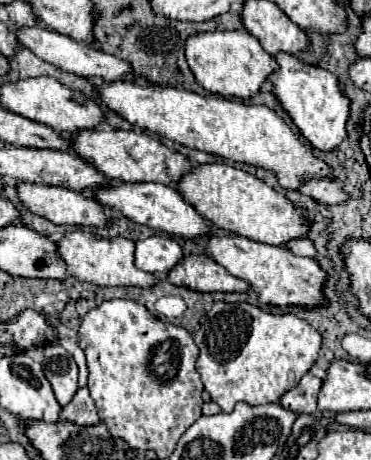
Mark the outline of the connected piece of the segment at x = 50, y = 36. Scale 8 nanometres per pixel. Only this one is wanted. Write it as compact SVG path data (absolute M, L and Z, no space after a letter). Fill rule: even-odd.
M32 25L32 27L20 27L16 29L16 39L22 47L30 49L34 55L38 55L40 59L68 71L68 73L74 73L74 75L82 75L82 77L90 77L90 79L104 79L104 81L118 81L118 79L130 79L132 75L132 67L130 63L114 57L114 55L108 55L108 53L102 53L100 49L94 49L92 45L88 43L80 43L80 41L74 41L58 31L48 31L46 27L42 25Z

